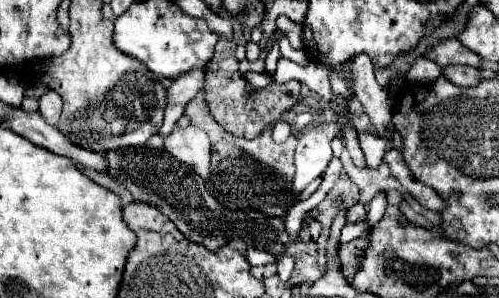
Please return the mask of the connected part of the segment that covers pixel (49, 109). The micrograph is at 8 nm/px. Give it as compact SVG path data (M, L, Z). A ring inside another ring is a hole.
M48 89L40 97L40 109L38 111L44 115L44 119L50 125L56 125L58 119L60 119L60 113L62 113L62 99L60 99L60 95L54 89Z

